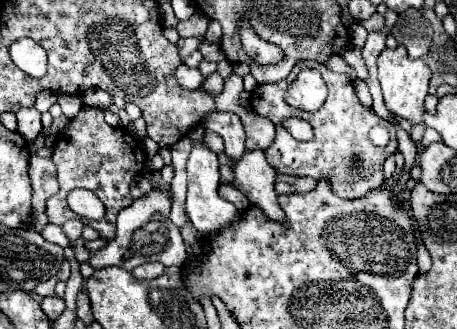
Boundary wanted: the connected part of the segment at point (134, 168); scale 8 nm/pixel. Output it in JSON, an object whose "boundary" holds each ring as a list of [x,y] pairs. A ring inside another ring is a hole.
{"boundary":[[[84,106],[76,118],[70,120],[70,124],[62,130],[58,136],[58,142],[54,146],[52,162],[58,168],[58,182],[60,190],[52,200],[48,200],[48,218],[52,224],[62,226],[66,220],[72,218],[72,210],[68,208],[68,194],[76,188],[86,188],[92,190],[102,204],[106,206],[106,216],[100,222],[86,220],[88,226],[100,232],[102,238],[112,240],[116,234],[116,216],[122,208],[130,206],[134,202],[130,194],[130,184],[146,170],[146,154],[144,154],[144,144],[138,140],[130,130],[116,126],[112,128],[104,120],[104,110],[100,108],[88,108]]]}

